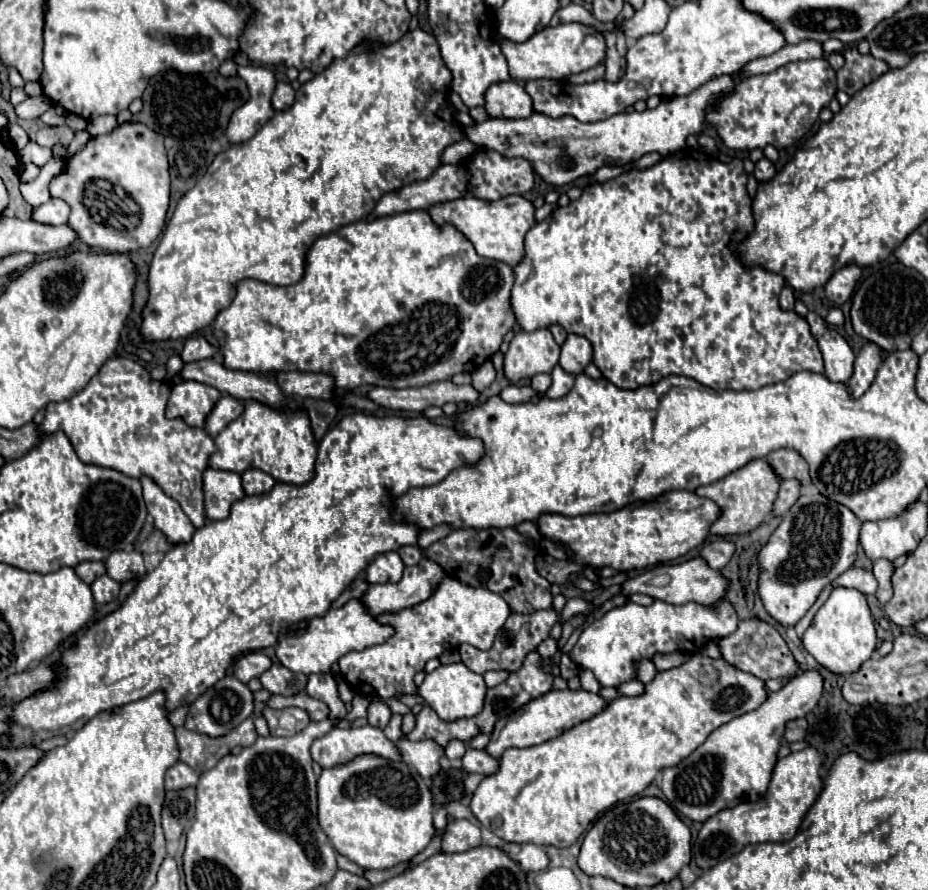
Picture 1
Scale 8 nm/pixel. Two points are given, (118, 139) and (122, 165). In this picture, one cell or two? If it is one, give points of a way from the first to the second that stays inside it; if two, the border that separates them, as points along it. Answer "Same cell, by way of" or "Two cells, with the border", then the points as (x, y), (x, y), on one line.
Same cell, by way of (127, 143)

